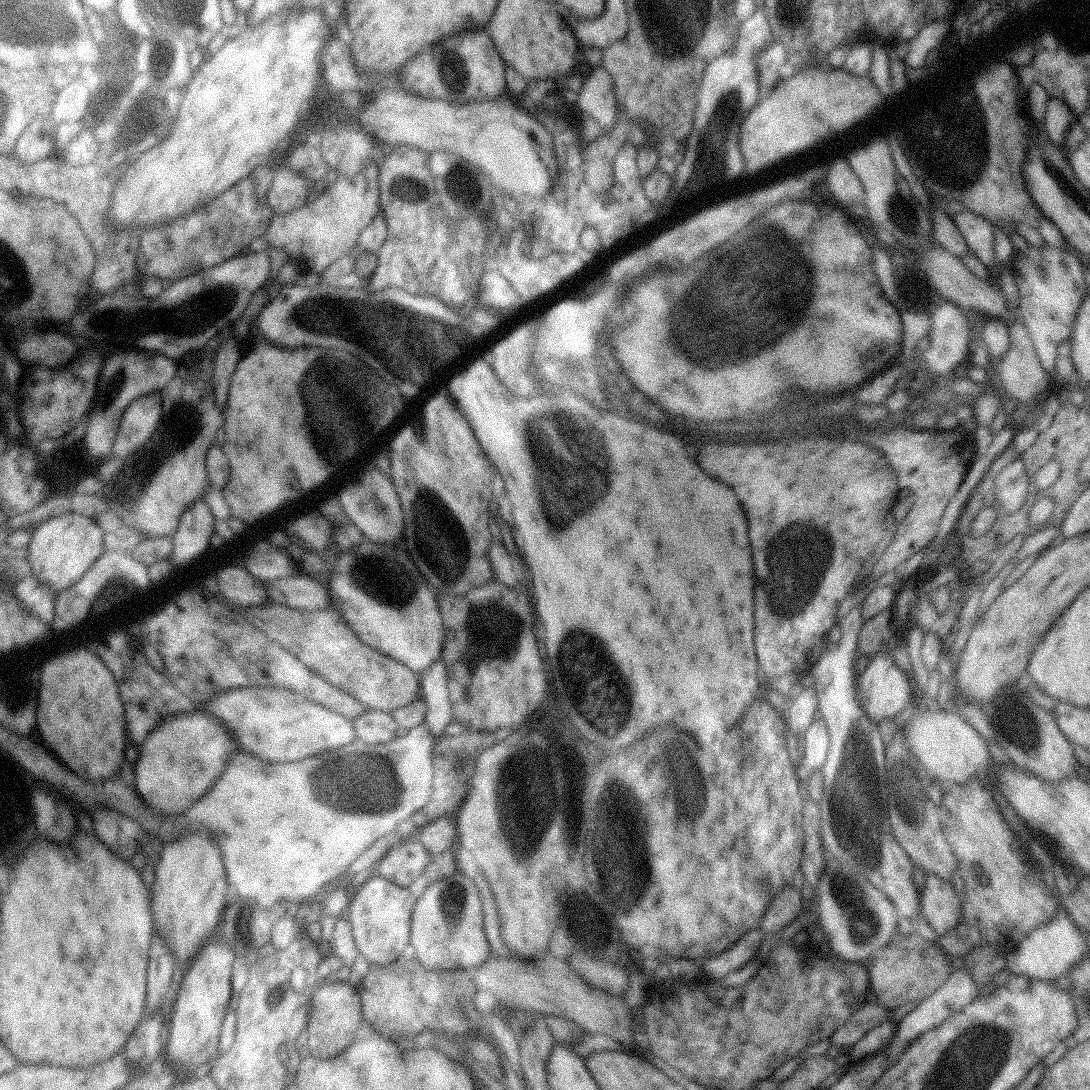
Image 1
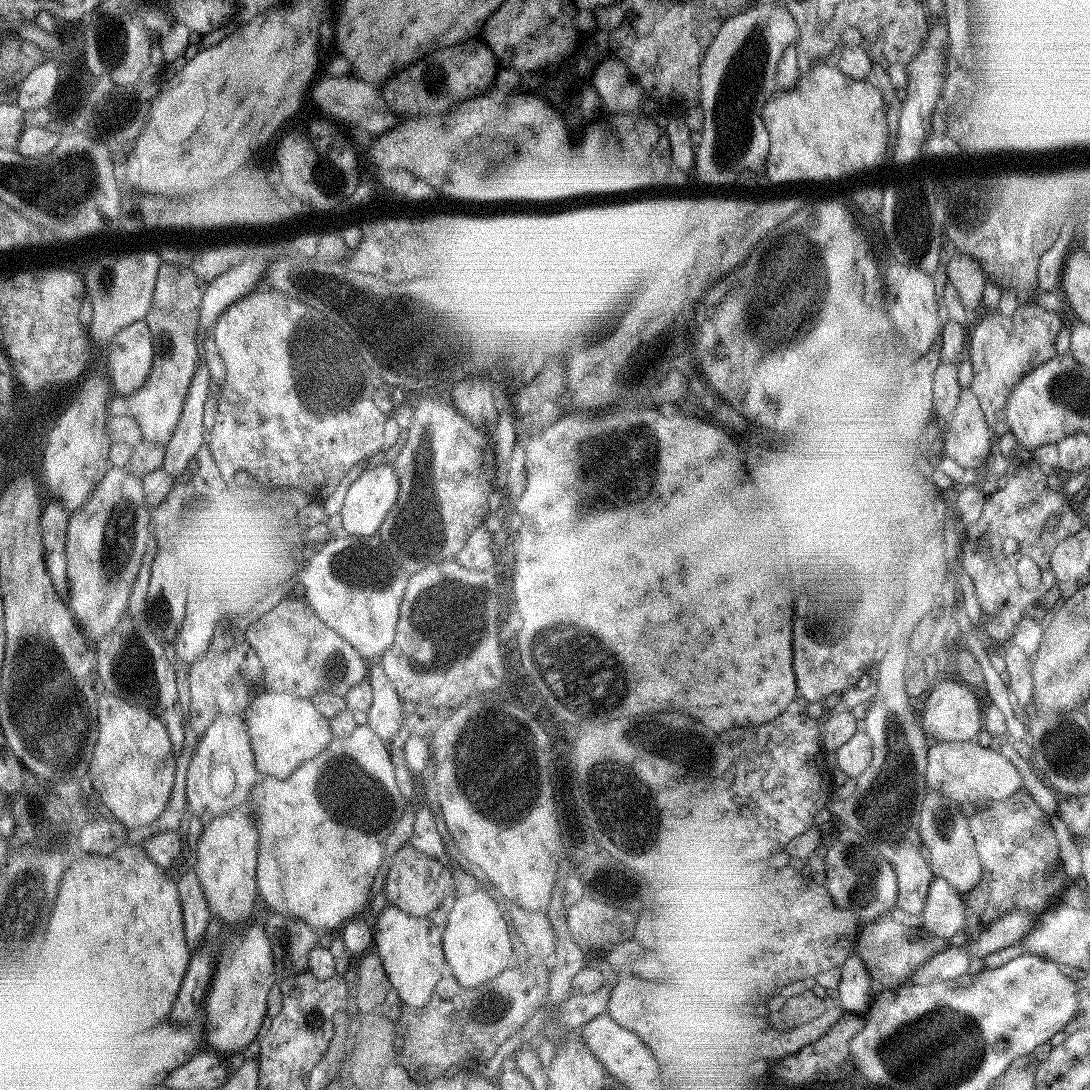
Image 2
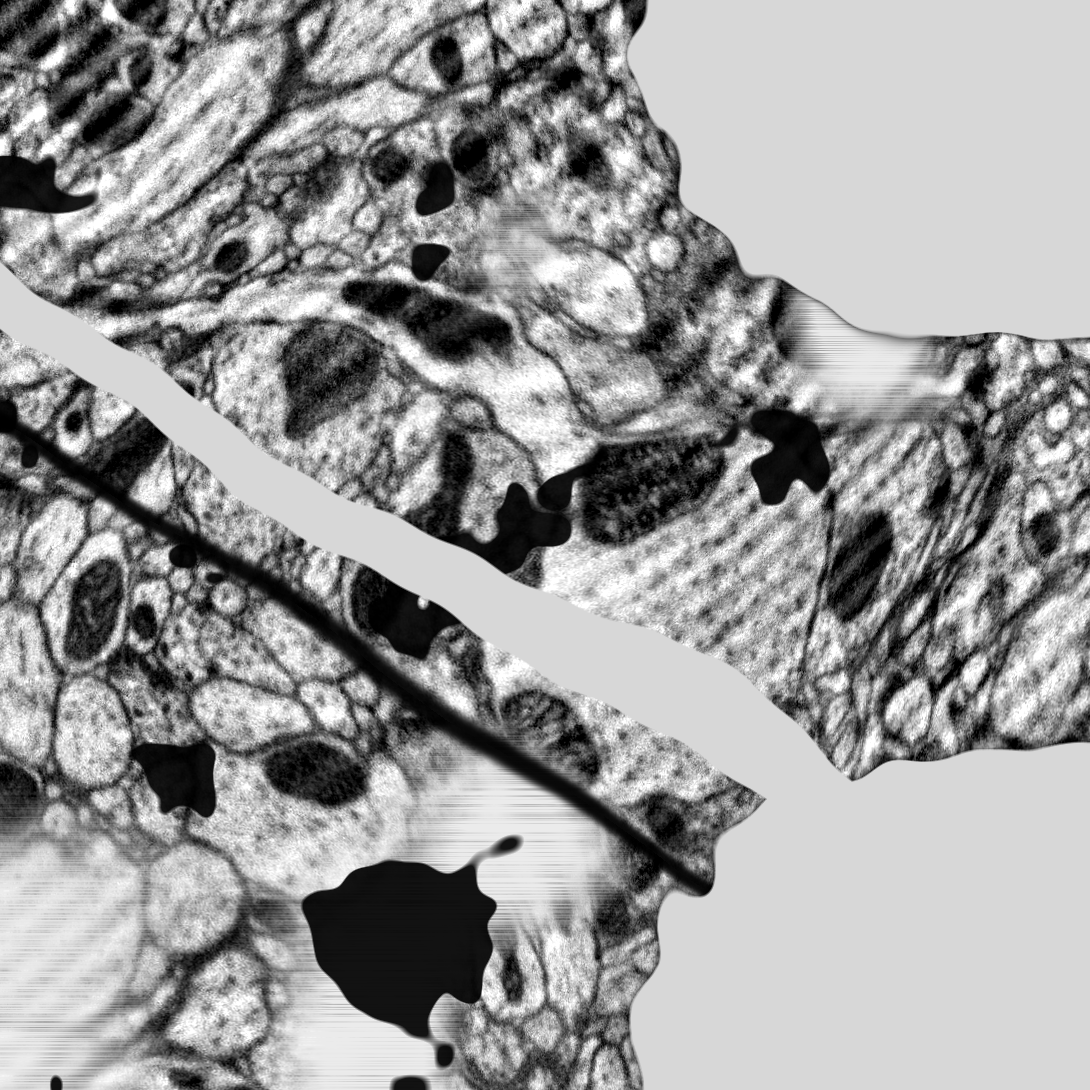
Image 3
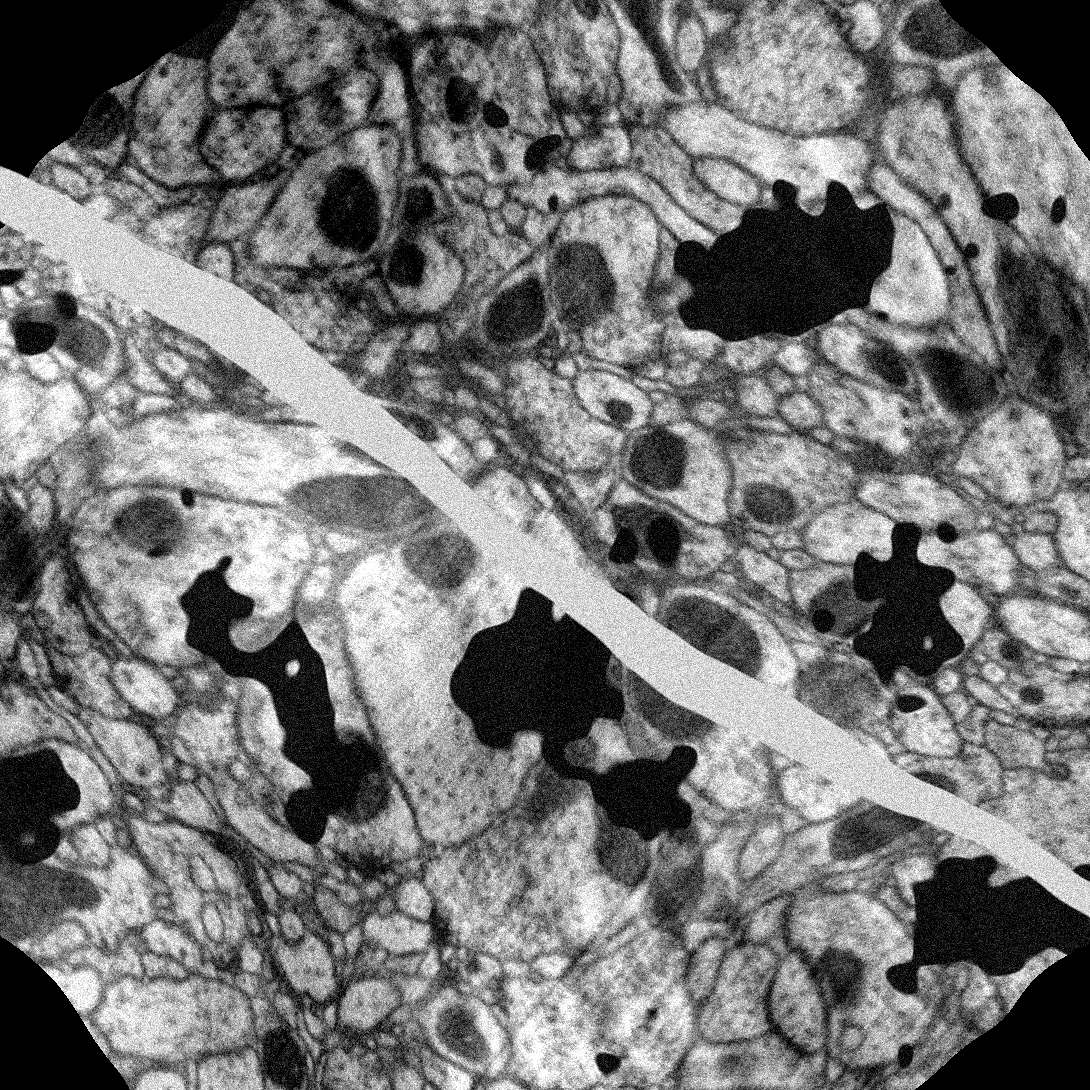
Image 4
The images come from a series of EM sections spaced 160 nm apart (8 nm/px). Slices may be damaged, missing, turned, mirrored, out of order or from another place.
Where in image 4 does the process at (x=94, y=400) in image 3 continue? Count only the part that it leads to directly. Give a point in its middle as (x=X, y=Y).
(x=727, y=182)

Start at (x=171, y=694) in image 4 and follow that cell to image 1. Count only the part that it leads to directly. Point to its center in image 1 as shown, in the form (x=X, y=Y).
(x=951, y=328)

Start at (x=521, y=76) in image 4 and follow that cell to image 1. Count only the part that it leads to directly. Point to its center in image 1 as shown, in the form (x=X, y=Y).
(x=288, y=194)

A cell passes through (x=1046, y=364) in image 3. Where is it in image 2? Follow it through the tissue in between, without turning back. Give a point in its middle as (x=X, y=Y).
(x=968, y=442)

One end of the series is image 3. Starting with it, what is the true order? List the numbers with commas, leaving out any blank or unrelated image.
3, 1, 2, 4

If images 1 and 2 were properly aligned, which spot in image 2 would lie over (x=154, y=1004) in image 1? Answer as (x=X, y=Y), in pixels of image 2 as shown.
(x=191, y=1000)

